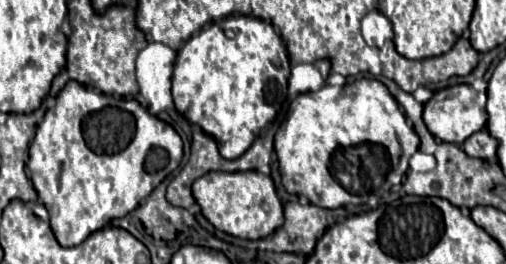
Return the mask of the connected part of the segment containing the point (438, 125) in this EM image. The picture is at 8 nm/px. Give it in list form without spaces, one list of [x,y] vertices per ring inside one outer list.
[[[455,84],[449,88],[443,88],[433,94],[433,98],[425,104],[423,120],[429,128],[429,132],[443,142],[453,142],[453,144],[463,144],[471,134],[479,132],[487,124],[487,110],[485,110],[485,100],[487,96],[483,92],[477,92],[469,84]]]

